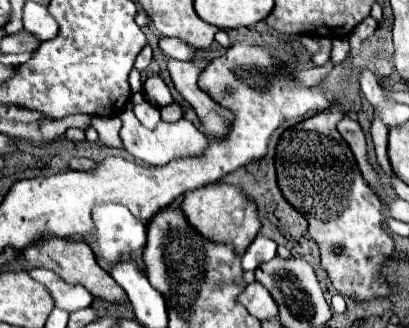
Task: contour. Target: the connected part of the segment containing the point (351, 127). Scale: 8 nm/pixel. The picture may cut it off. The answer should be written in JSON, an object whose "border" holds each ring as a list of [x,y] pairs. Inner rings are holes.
{"border":[[[345,115],[339,123],[337,123],[337,129],[341,131],[341,137],[349,143],[357,163],[359,163],[359,169],[363,171],[363,177],[367,179],[367,183],[373,187],[373,189],[379,189],[379,183],[377,183],[377,173],[369,167],[369,161],[367,161],[367,143],[365,143],[365,135],[359,127],[359,123],[355,119],[351,119],[349,115]]]}

